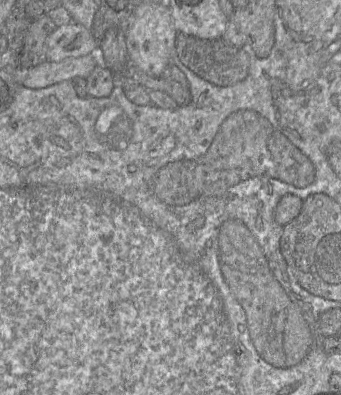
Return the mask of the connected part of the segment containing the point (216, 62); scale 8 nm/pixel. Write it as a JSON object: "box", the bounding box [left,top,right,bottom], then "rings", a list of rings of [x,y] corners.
{"box":[175,32,250,86],"rings":[[[178,32],[175,49],[180,61],[187,68],[214,85],[231,86],[244,80],[248,75],[250,64],[248,53],[243,48],[227,45],[222,38],[199,39]]]}

